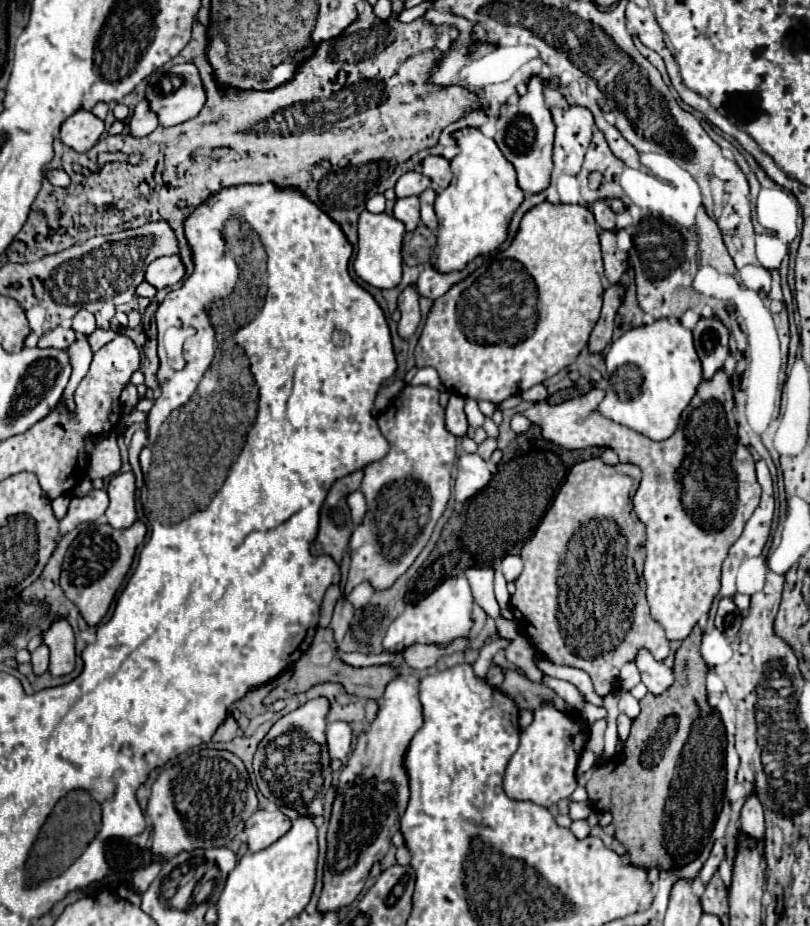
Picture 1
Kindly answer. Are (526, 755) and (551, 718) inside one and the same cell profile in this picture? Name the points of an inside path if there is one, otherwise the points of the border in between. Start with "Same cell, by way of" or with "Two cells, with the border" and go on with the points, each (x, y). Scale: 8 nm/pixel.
Same cell, by way of (533, 755), (539, 740)

